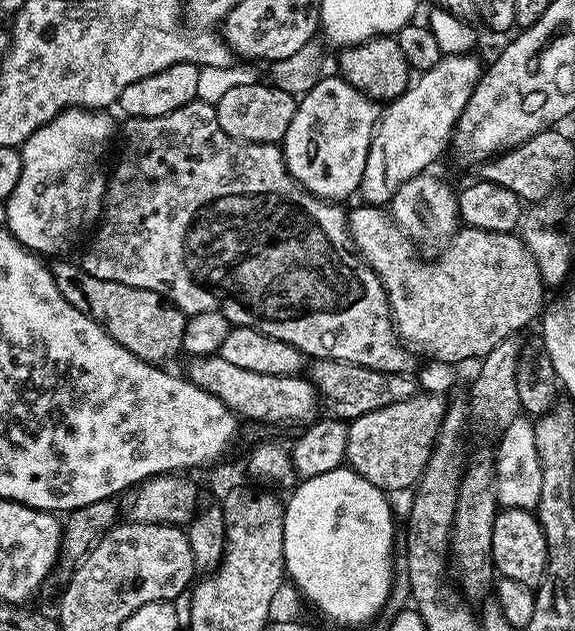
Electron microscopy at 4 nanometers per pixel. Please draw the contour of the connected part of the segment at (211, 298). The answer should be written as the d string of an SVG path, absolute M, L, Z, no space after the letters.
M195 98L192 102L182 105L178 109L174 109L170 113L166 113L162 117L142 117L141 119L133 119L131 117L125 118L122 123L122 135L124 131L124 148L120 151L120 160L116 163L116 168L111 168L108 175L108 192L104 194L104 209L100 217L100 222L95 228L94 234L91 236L92 244L88 247L88 252L82 258L82 265L86 269L86 273L90 273L94 277L102 277L102 281L118 281L122 285L130 285L138 289L150 289L154 293L158 293L163 299L173 303L174 306L180 308L185 316L197 315L203 311L218 310L222 313L229 325L232 327L249 327L250 329L258 329L262 333L266 333L270 337L278 337L278 341L286 341L290 345L294 345L300 351L303 351L305 356L311 357L313 360L317 359L336 359L338 362L352 362L360 366L366 366L370 369L386 370L390 373L402 374L404 372L415 372L416 363L418 363L417 356L413 355L411 351L404 348L401 340L398 338L395 326L392 321L392 310L388 304L388 295L384 291L382 281L372 268L360 258L355 245L352 243L352 234L348 231L348 216L345 208L339 203L330 203L327 199L318 199L315 195L311 195L306 188L296 180L296 178L288 172L288 166L284 160L284 152L275 143L247 143L246 141L238 141L234 137L230 137L223 129L222 125L218 125L218 117L216 116L215 106L204 103L202 100Z

